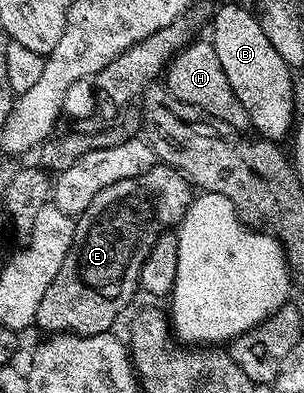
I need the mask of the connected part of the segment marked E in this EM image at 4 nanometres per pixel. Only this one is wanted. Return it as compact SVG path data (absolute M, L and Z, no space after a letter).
M160 162L154 163L140 176L115 182L107 186L107 190L99 190L91 206L76 217L73 244L67 258L63 258L63 266L59 266L59 274L51 278L51 286L47 286L47 294L43 294L43 302L39 302L36 327L41 327L45 334L71 332L74 336L94 336L110 331L117 315L128 306L133 295L138 295L143 262L147 254L151 254L151 246L155 246L162 232L180 225L194 199L195 189L187 177Z

